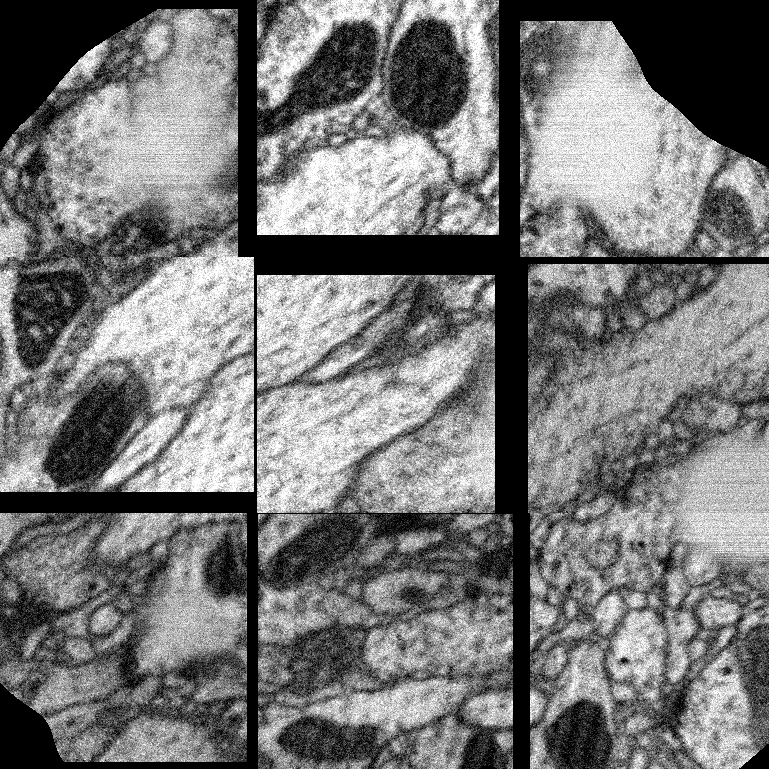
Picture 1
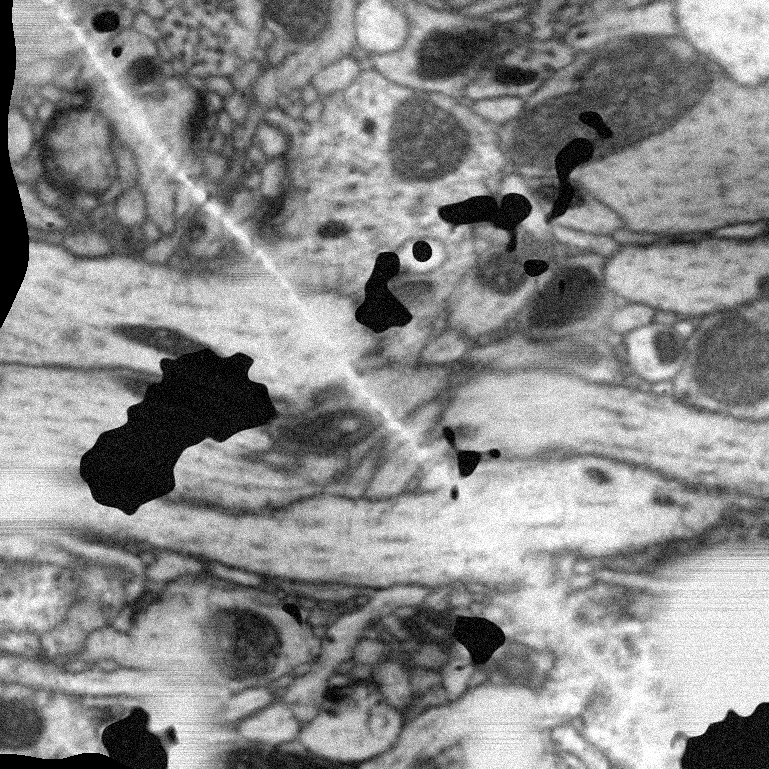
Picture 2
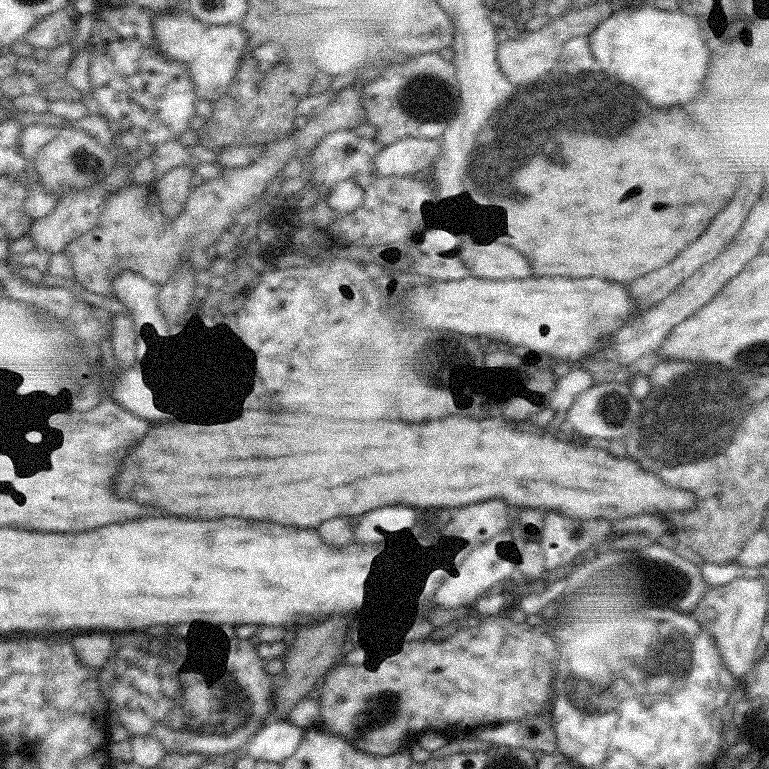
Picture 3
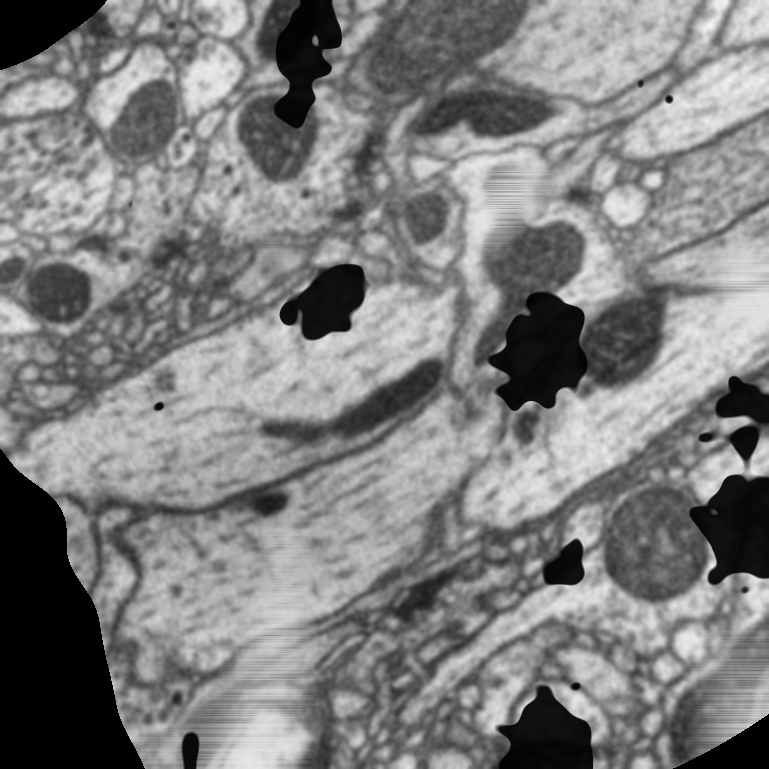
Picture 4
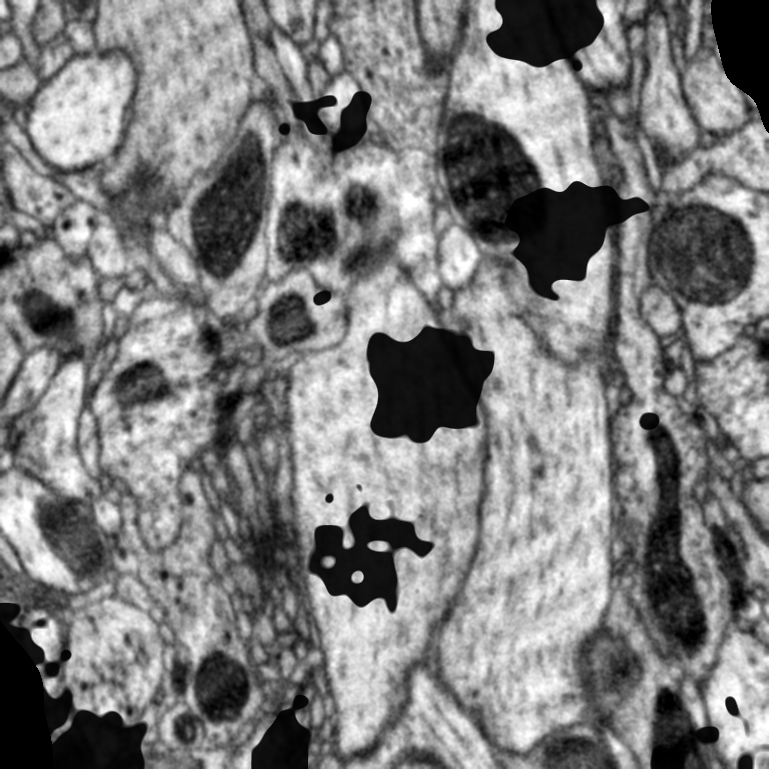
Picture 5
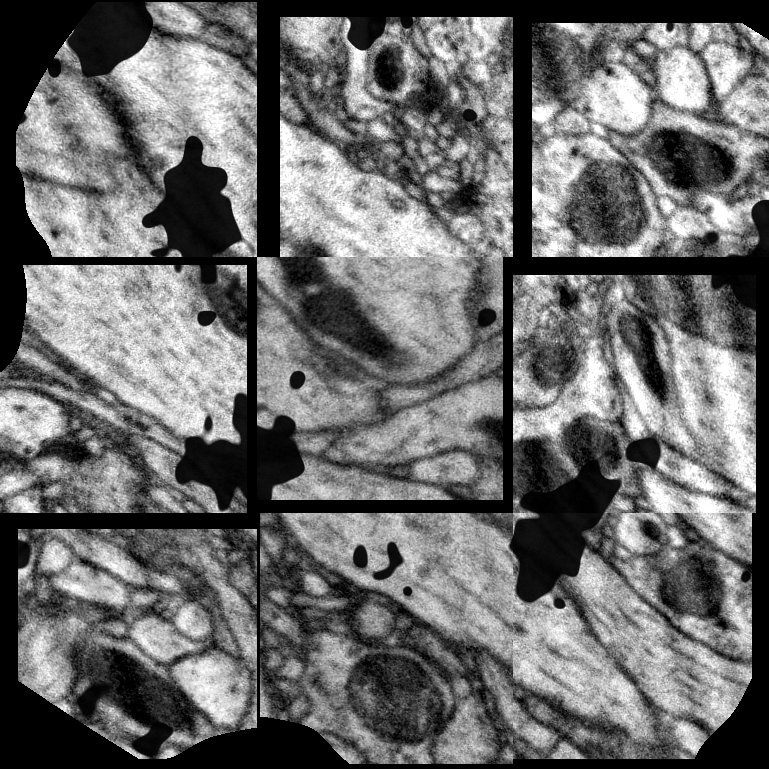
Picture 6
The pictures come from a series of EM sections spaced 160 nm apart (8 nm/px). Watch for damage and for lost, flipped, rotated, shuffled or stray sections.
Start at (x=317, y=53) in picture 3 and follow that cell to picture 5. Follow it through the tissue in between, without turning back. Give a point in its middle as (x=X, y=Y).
(x=45, y=440)

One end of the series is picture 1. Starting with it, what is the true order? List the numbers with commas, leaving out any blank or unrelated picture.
1, 5, 4, 6, 2, 3

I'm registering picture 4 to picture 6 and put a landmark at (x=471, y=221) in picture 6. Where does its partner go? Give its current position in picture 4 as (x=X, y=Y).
(x=241, y=301)

